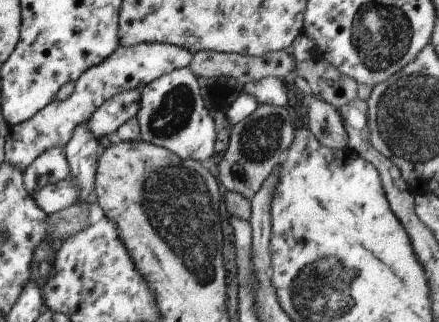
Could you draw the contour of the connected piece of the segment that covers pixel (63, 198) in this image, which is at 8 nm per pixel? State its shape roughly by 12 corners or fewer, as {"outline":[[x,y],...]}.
{"outline":[[65,180],[43,185],[35,205],[53,214],[75,204],[79,191]]}

